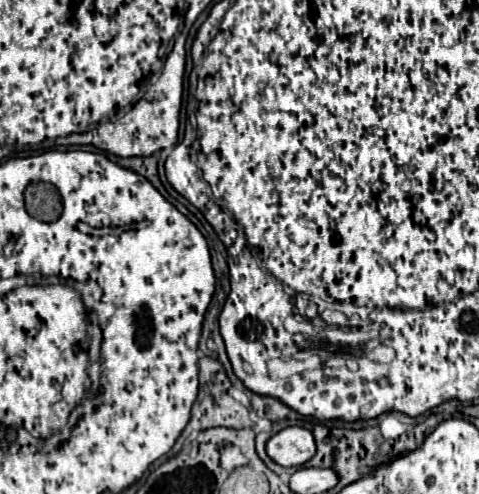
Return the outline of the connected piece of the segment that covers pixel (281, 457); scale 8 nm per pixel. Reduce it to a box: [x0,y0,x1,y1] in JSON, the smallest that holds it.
[265,425,315,467]

